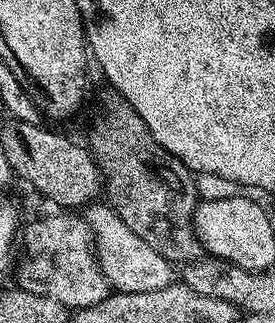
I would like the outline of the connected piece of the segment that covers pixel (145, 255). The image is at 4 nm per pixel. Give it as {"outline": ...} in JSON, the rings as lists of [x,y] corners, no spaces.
{"outline":[[[94,202],[84,209],[83,217],[93,232],[93,239],[99,245],[99,260],[105,269],[105,276],[109,279],[110,289],[118,292],[154,292],[163,290],[174,283],[174,265],[169,263],[163,254],[151,250],[123,218],[110,208],[108,203]]]}

